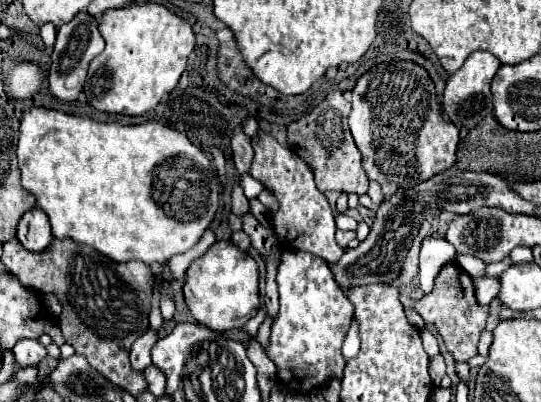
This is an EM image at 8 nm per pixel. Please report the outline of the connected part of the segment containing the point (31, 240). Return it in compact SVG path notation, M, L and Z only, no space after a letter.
M33 207L31 211L23 213L23 219L19 219L17 227L17 241L27 249L27 251L43 251L51 245L53 233L47 215L39 211L39 207Z

